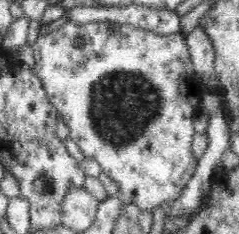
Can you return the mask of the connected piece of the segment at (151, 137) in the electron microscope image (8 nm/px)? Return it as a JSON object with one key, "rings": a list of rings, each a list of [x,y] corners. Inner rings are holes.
{"rings":[[[69,18],[61,27],[51,29],[45,35],[38,35],[35,43],[29,49],[33,52],[35,76],[43,82],[47,102],[53,106],[57,116],[61,117],[63,123],[69,128],[71,146],[79,151],[79,155],[97,161],[102,171],[117,183],[119,193],[141,209],[141,212],[153,215],[159,207],[163,207],[163,205],[169,207],[183,193],[183,189],[189,185],[199,163],[193,152],[193,141],[196,134],[193,120],[201,110],[202,100],[206,92],[206,84],[195,71],[188,45],[182,34],[180,32],[159,34],[153,30],[143,29],[125,22],[107,20],[104,22],[85,21],[81,24],[77,19]]]}

